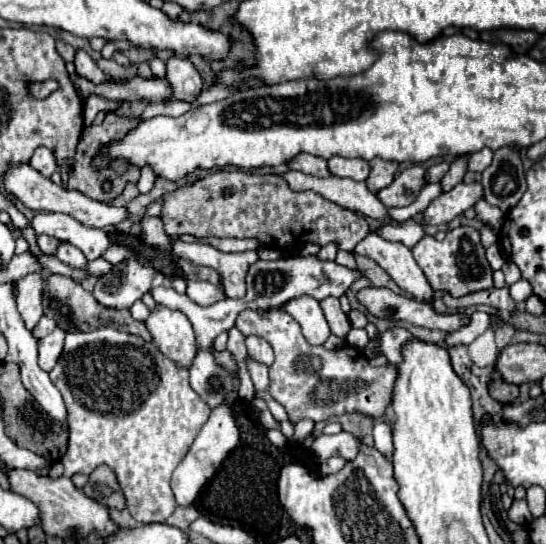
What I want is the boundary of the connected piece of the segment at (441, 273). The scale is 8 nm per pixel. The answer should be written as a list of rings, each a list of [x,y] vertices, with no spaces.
[[[460,226],[450,232],[446,232],[446,238],[438,242],[432,236],[424,236],[418,246],[414,246],[414,258],[422,272],[426,274],[430,286],[434,290],[448,292],[454,298],[478,292],[478,290],[490,290],[492,284],[492,268],[486,260],[484,246],[480,244],[480,234],[472,226]]]

